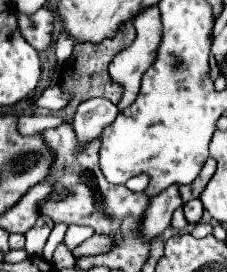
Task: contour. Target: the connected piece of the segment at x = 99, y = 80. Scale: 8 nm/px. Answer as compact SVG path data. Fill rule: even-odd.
M125 22L125 24L119 28L119 32L117 32L115 38L103 40L103 42L99 42L99 44L75 44L73 54L71 54L71 62L63 64L63 68L61 68L61 82L59 82L61 90L63 90L63 92L67 90L67 92L71 94L71 102L69 102L65 108L57 110L57 112L39 110L39 114L53 114L53 116L65 118L65 122L71 122L71 118L75 116L77 106L79 106L81 102L89 100L89 98L101 96L101 98L107 98L107 100L111 100L113 104L117 104L123 90L121 90L119 84L111 82L109 72L107 72L107 66L109 66L109 62L113 60L113 56L117 56L121 50L125 50L125 46L129 46L129 36L135 36L135 26L133 26L133 22L129 22L129 24Z

